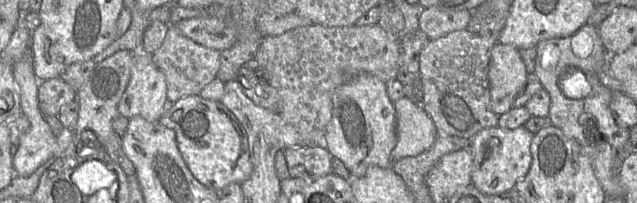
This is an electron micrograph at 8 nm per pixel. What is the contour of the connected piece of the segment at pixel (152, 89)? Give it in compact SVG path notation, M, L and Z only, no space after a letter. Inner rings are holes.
M137 47L132 51L131 77L118 104L118 114L159 121L169 103L164 74L153 63L152 55Z

